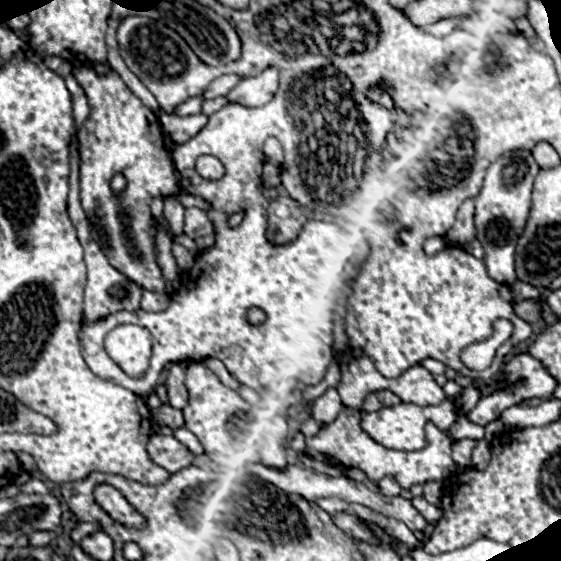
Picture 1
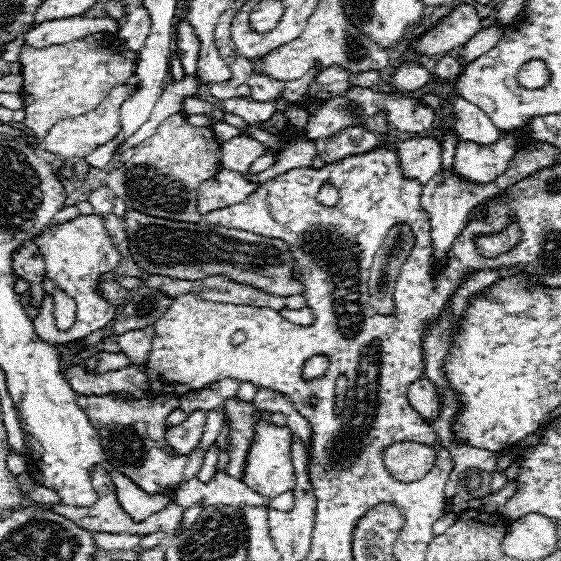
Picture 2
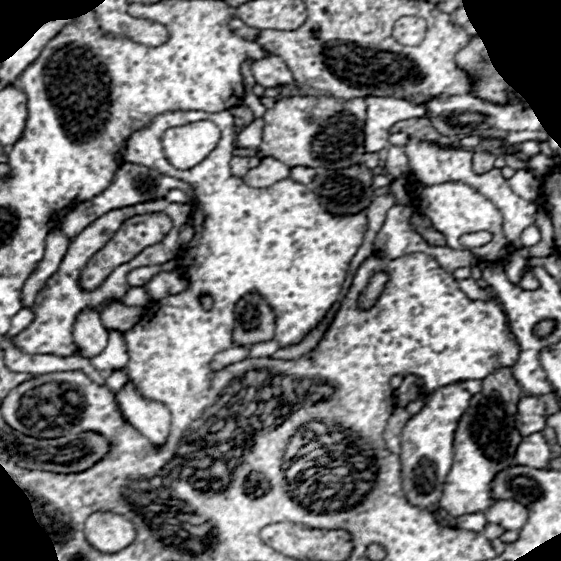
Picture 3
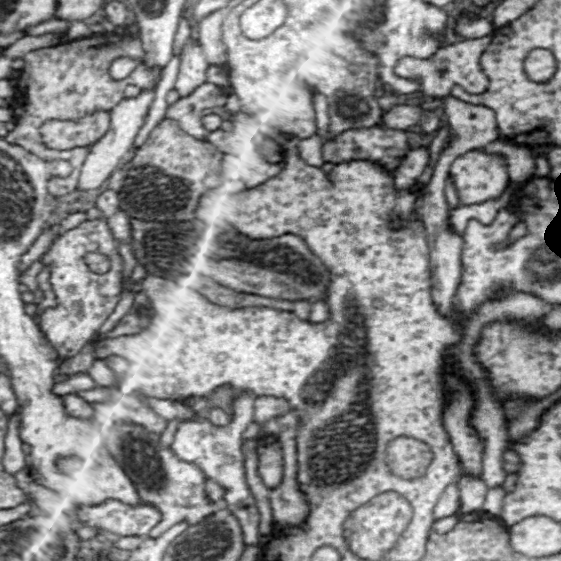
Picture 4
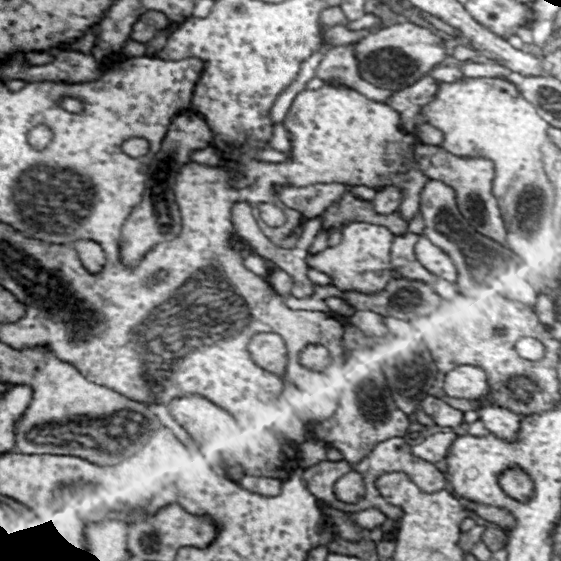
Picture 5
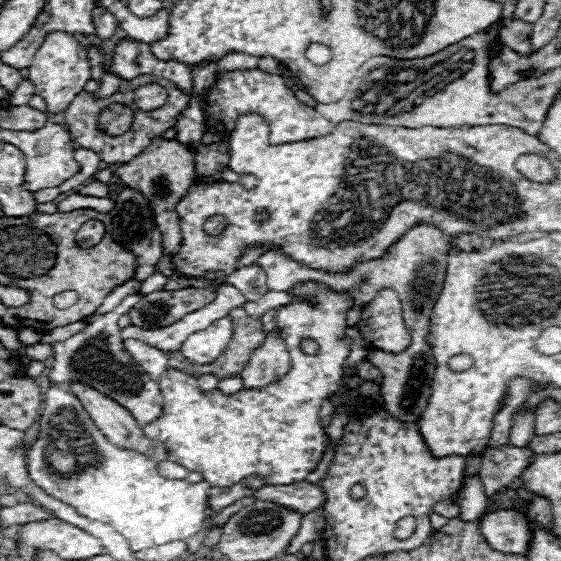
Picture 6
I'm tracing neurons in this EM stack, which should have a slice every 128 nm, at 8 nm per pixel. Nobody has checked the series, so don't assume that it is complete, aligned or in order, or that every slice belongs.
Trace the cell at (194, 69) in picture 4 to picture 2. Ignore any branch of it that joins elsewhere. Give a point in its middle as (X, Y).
(188, 46)

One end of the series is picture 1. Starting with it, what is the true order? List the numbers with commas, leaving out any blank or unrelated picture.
1, 3, 4, 2, 5, 6

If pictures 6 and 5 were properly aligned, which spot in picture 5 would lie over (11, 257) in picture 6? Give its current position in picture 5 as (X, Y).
(535, 386)

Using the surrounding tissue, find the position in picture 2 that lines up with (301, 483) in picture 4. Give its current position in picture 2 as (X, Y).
(298, 488)

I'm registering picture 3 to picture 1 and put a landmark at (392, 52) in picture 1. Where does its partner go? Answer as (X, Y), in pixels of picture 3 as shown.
(246, 539)

